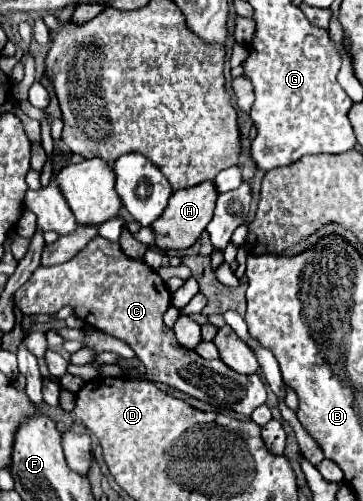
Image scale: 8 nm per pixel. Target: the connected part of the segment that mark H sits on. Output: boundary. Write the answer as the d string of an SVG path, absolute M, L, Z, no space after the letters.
M211 180L201 182L201 186L189 188L189 190L177 190L171 200L169 206L165 208L165 212L161 214L161 218L157 222L153 222L153 230L157 234L155 246L165 248L165 250L181 250L181 248L189 248L205 230L205 226L211 222L211 216L215 212L215 202L219 198L217 186Z

